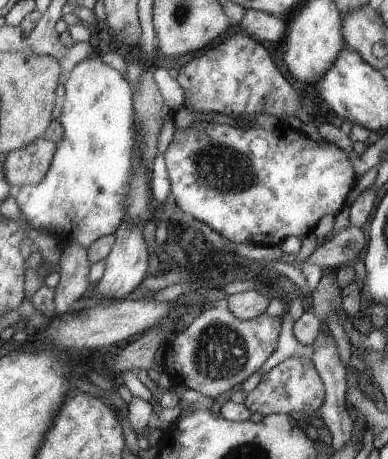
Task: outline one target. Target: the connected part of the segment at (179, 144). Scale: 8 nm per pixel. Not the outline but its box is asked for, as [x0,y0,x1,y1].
[164,123,357,249]

